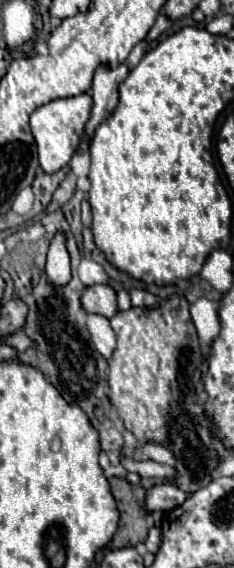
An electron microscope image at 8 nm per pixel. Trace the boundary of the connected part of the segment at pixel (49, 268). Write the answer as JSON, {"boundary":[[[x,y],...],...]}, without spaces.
{"boundary":[[[59,234],[53,238],[47,254],[47,266],[45,266],[47,278],[55,286],[65,286],[71,278],[71,264],[69,264],[69,252],[65,248],[65,238]]]}

